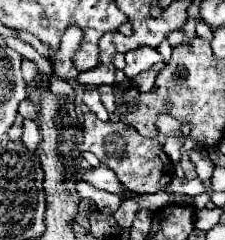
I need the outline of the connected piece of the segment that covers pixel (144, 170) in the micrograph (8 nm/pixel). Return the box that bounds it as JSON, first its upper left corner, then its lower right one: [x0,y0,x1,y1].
[82,113,174,193]

